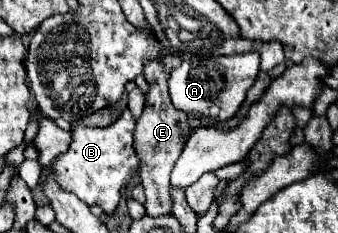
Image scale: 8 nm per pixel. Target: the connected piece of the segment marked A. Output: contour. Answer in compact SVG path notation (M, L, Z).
M234 54L218 58L190 58L184 60L168 80L172 104L186 112L198 114L204 122L226 122L242 106L248 88L254 84L260 70L260 54Z

